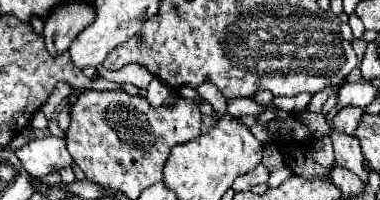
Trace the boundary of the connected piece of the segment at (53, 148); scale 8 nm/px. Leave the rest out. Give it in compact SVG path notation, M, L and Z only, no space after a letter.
M44 136L28 142L20 150L16 150L18 160L28 170L28 174L36 180L42 180L50 172L72 166L74 160L66 150L66 140L58 136Z

